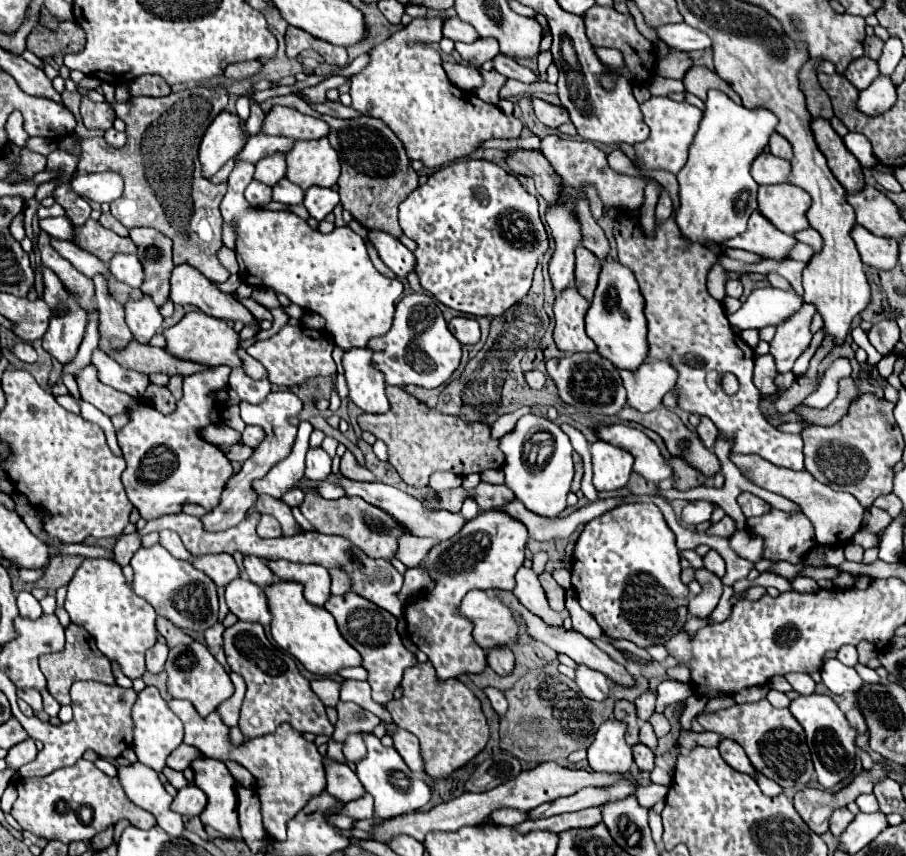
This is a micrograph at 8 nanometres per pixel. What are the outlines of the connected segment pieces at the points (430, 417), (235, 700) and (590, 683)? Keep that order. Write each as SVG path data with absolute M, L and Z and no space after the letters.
M388 387L386 391L392 409L384 415L362 413L358 417L358 425L362 431L370 431L376 439L382 439L388 445L390 463L404 483L412 487L426 487L428 477L434 471L470 475L486 469L500 469L504 465L504 453L498 447L498 439L492 439L490 425L468 423L466 419L444 415L408 395L400 387Z
M230 673L230 679L232 679L236 691L234 691L234 695L230 699L226 699L218 707L218 713L220 713L220 717L224 719L224 723L228 727L236 727L238 725L238 717L240 717L240 707L242 707L242 701L244 701L244 693L246 693L246 683L244 683L244 679L238 673Z
M578 665L578 669L576 669L576 683L578 683L582 695L592 701L604 701L610 695L608 677L594 669L588 669L584 665Z

